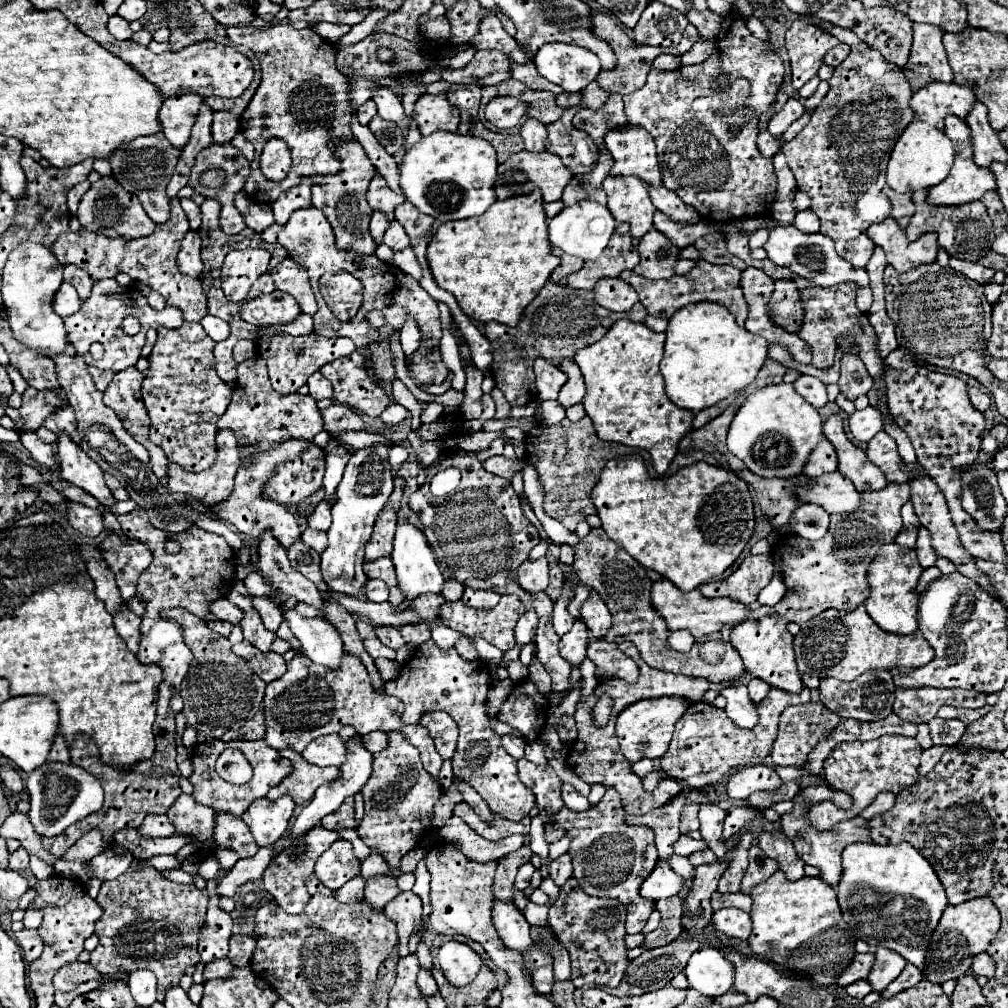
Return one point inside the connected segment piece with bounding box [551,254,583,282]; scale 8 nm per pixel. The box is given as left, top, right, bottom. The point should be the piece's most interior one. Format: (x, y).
(568, 265)

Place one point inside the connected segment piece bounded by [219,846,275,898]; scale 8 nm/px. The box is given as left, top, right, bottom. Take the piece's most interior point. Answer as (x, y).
(252, 868)

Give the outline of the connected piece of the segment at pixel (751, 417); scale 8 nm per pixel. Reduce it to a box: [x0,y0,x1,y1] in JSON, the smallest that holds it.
[727,384,823,478]

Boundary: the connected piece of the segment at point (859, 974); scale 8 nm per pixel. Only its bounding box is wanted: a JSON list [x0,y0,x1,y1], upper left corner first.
[835,952,875,986]

